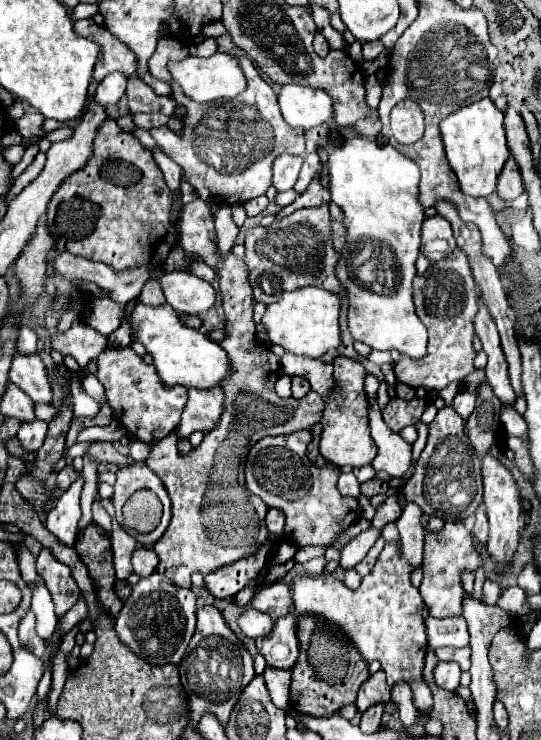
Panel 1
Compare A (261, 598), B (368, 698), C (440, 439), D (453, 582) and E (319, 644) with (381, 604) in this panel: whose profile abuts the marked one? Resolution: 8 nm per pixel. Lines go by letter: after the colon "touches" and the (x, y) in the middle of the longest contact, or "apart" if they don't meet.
A: touches (292, 599)
B: touches (385, 678)
C: touches (417, 506)
D: touches (423, 546)
E: touches (338, 631)

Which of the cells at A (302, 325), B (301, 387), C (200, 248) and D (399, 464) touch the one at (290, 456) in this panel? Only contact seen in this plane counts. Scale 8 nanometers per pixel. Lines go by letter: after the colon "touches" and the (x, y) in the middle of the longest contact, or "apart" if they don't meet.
A: apart
B: apart
C: touches (248, 452)
D: apart

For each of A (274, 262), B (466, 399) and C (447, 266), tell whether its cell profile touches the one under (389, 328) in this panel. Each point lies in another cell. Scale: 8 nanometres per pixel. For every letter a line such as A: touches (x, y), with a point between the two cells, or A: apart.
A: touches (336, 274)
B: apart
C: touches (427, 337)

